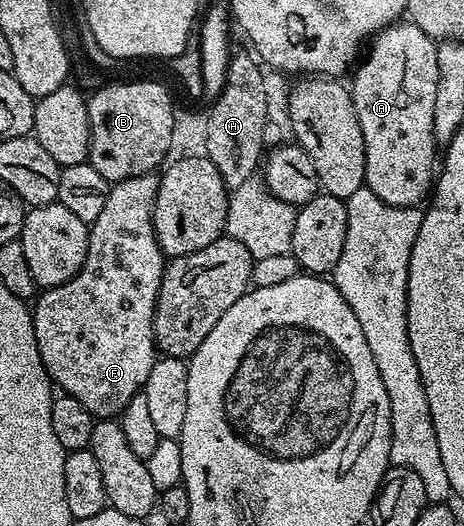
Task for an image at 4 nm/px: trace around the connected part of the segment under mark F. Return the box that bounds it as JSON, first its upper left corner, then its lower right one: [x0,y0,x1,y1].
[31,173,167,419]

